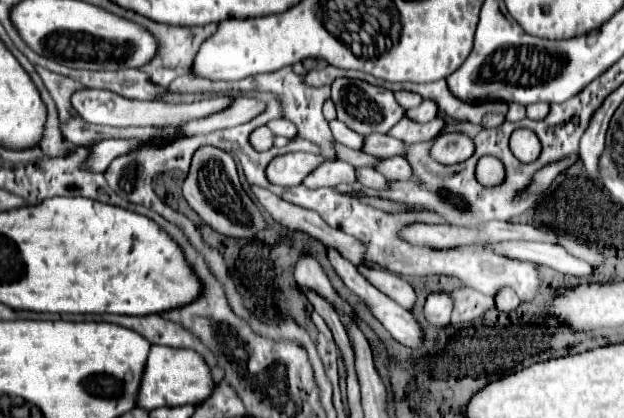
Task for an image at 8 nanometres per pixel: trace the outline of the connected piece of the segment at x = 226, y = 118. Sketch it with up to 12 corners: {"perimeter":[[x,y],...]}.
{"perimeter":[[251,97],[221,115],[195,119],[179,127],[183,135],[209,133],[247,123],[265,111],[265,103]]}

